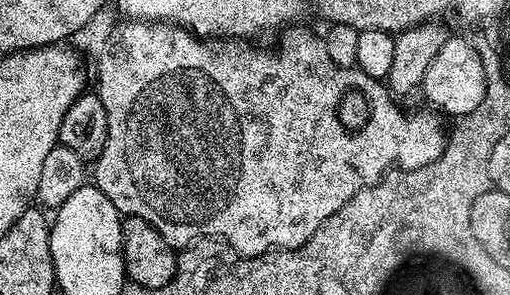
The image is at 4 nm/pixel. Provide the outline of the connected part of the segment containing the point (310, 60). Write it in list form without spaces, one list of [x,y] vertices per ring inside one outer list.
[[[125,20],[122,26],[117,26],[113,30],[113,35],[105,42],[105,51],[101,54],[101,59],[97,62],[97,86],[95,93],[103,100],[103,108],[107,108],[107,144],[103,144],[103,152],[97,157],[96,162],[91,166],[91,182],[92,185],[98,186],[103,192],[103,196],[107,196],[107,200],[111,200],[111,204],[115,204],[115,208],[123,216],[132,216],[147,220],[147,224],[151,224],[163,236],[163,240],[167,240],[167,244],[174,248],[184,248],[190,242],[202,237],[220,240],[230,250],[237,251],[238,254],[253,258],[257,254],[267,254],[275,250],[297,250],[307,240],[311,240],[311,236],[318,230],[327,218],[335,216],[335,212],[339,212],[339,208],[343,208],[343,204],[347,204],[347,200],[351,200],[351,196],[355,196],[361,190],[367,189],[369,186],[381,181],[386,174],[390,173],[391,168],[397,167],[402,170],[414,170],[415,168],[423,168],[427,164],[431,164],[440,154],[445,151],[445,143],[447,141],[447,126],[445,130],[446,119],[440,113],[434,112],[432,109],[417,110],[414,114],[405,115],[400,110],[398,103],[394,101],[389,92],[389,87],[380,78],[372,78],[367,76],[361,70],[352,66],[340,66],[335,64],[335,60],[329,58],[329,53],[325,47],[325,39],[319,33],[308,30],[305,24],[294,24],[280,35],[281,43],[277,46],[277,51],[273,50],[252,50],[252,45],[238,44],[233,40],[202,40],[193,34],[190,30],[186,30],[184,26],[175,26],[172,22],[146,22],[144,20]]]

